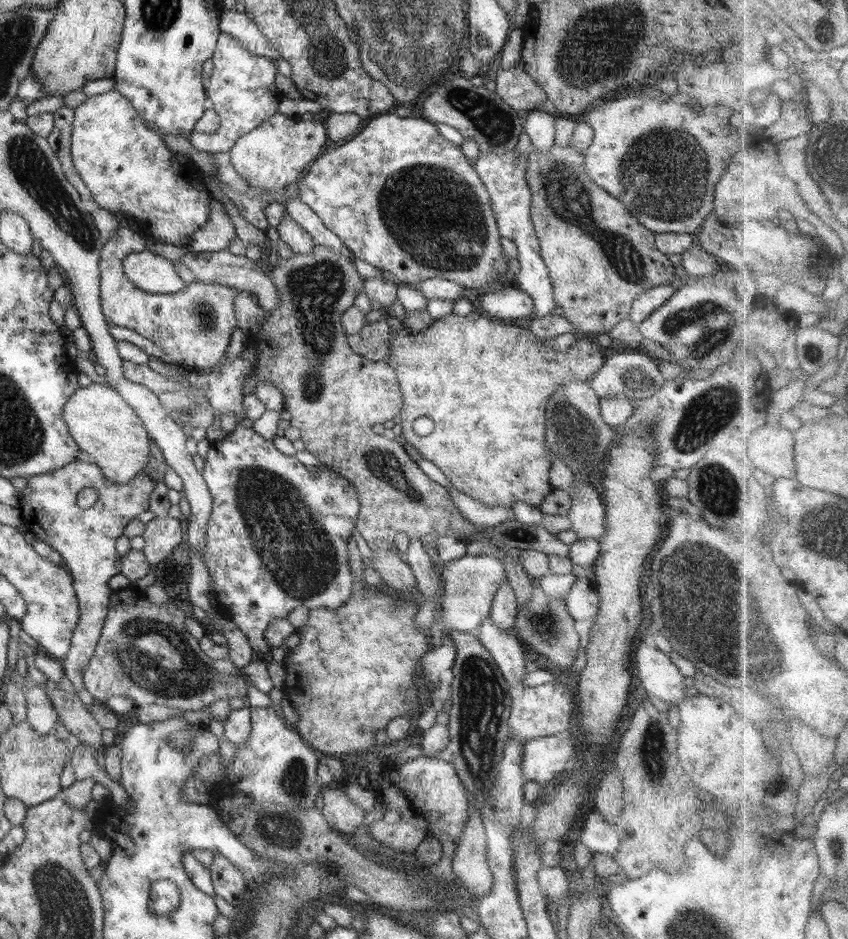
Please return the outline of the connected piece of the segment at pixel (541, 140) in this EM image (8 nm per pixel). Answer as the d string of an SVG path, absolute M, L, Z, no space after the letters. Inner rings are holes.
M543 109L528 112L523 122L523 132L528 134L531 147L529 152L548 153L555 144L555 120L553 114Z

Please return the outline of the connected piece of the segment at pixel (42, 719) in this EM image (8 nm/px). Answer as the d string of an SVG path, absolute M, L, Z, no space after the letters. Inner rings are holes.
M32 682L26 689L24 693L28 723L38 735L48 735L50 731L55 730L55 724L59 720L58 713L46 695L46 691L42 689L42 685Z

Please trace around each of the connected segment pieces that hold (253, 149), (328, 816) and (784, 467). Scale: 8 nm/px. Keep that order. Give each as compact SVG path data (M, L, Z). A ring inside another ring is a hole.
M276 112L262 121L254 130L240 136L229 151L229 158L238 174L248 181L248 186L256 188L260 193L272 191L274 202L285 203L290 198L286 194L285 186L302 178L309 164L322 155L322 148L326 146L326 142L328 142L328 135L323 119L316 116L312 120L303 120L300 117L291 117Z
M328 785L323 788L320 795L324 802L321 812L330 827L348 834L362 826L366 811L349 798L342 787Z
M770 423L766 428L752 438L752 460L770 472L770 478L798 478L794 432L778 424Z

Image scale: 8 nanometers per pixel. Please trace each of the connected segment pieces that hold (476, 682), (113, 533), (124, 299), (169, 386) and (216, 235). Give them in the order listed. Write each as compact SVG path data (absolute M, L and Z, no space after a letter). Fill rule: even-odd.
M445 630L444 636L453 639L456 645L456 658L452 666L451 685L452 707L447 724L450 738L448 746L438 754L430 756L448 761L454 765L460 784L466 790L466 800L472 803L478 812L484 807L484 797L494 787L494 780L507 742L508 719L512 711L513 690L506 683L490 651L482 645L476 634Z
M77 457L55 471L26 477L26 488L19 491L19 510L27 531L56 551L63 559L63 567L72 575L79 602L79 620L62 665L76 692L85 686L83 672L95 652L110 606L113 590L108 581L112 576L121 574L122 557L116 551L116 539L132 531L137 515L149 510L150 496L157 484L156 479L144 472L127 484L115 484L104 476L96 463ZM86 488L97 490L97 502L88 509L77 504L77 495Z
M118 227L116 234L107 240L102 247L99 259L100 269L100 291L102 312L107 322L124 326L149 338L170 356L170 360L176 366L198 371L199 373L210 373L219 369L226 360L225 351L228 351L232 332L238 329L238 319L234 313L234 299L239 291L230 286L208 282L190 282L184 291L168 295L167 293L146 293L136 288L130 279L124 274L122 262L128 254L146 250L146 240L138 231L129 227Z
M124 361L122 368L126 379L150 389L157 395L181 388L179 382L170 380L170 378L155 372L147 364L135 364L130 361Z
M212 198L208 222L190 235L186 247L193 253L222 252L227 250L235 237L234 223L224 211L221 202Z

